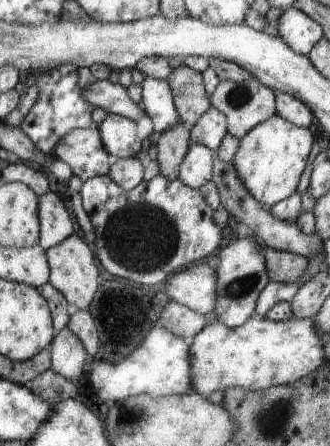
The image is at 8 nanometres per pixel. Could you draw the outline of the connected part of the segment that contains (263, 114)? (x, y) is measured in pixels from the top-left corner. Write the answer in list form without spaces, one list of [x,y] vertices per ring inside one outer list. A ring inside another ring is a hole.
[[[251,77],[242,83],[220,80],[215,91],[209,98],[211,106],[226,116],[227,132],[240,139],[244,138],[253,127],[276,115],[276,97],[277,94],[273,89],[266,87],[265,84]]]

